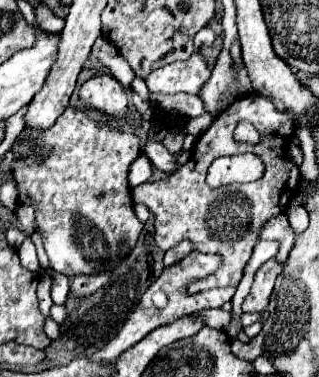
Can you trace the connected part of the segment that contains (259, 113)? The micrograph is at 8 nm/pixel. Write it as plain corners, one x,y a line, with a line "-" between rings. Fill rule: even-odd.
247,94
237,98
217,120
211,128
199,136
197,144
191,150
191,158
185,166
173,172
167,180
159,182
145,182
133,188
133,202
143,202
155,214
155,244
167,252
169,248
177,246
181,240
189,240
193,250
221,254
221,270
215,270
209,278
201,278
191,282
187,288
215,288
215,286
237,286
243,278
243,270
253,254
257,244
257,234
261,226
283,214
297,194
301,184
299,166
295,166
287,156
287,146
293,140
297,122
289,112
281,112
273,108
273,102
265,96
-
247,120
251,122
259,136
259,144
237,144
233,140
233,130
237,122
-
255,152
265,162
265,176
251,184
231,184
221,188
211,188
205,182
207,168
219,156
233,156

